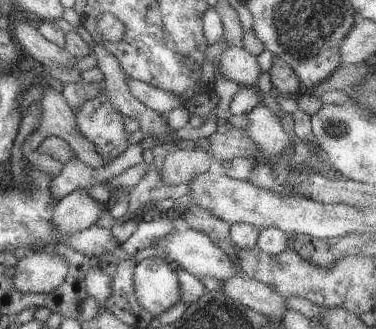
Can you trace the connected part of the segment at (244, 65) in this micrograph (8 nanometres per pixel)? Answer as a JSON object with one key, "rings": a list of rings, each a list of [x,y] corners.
{"rings":[[[229,46],[223,51],[217,68],[221,76],[231,79],[239,86],[257,86],[257,79],[263,73],[256,56],[235,46]]]}

